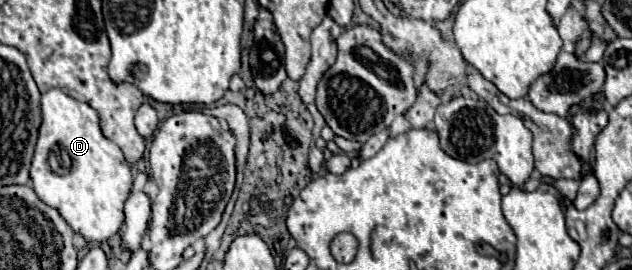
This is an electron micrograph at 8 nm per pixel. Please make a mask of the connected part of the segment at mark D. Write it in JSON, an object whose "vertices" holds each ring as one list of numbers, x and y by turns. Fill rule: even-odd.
{"vertices":[[58,88,42,94,42,124,30,178,42,202,56,208,70,228,88,242,102,242,124,222,124,202,132,190,132,172,118,144,102,134,100,114]]}

